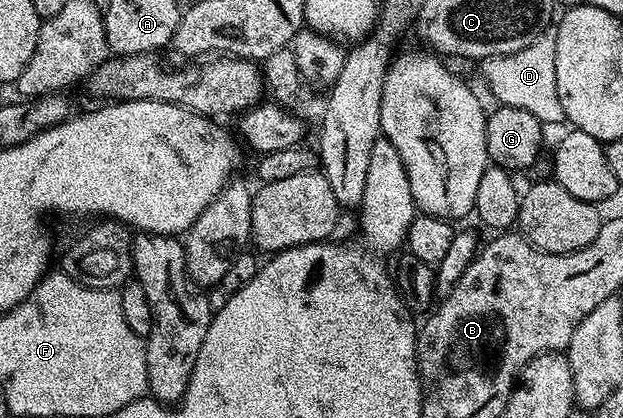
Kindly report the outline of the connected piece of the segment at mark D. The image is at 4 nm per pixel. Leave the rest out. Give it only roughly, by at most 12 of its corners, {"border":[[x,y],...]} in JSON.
{"border":[[555,36],[487,58],[499,104],[544,125],[566,121],[556,90]]}

